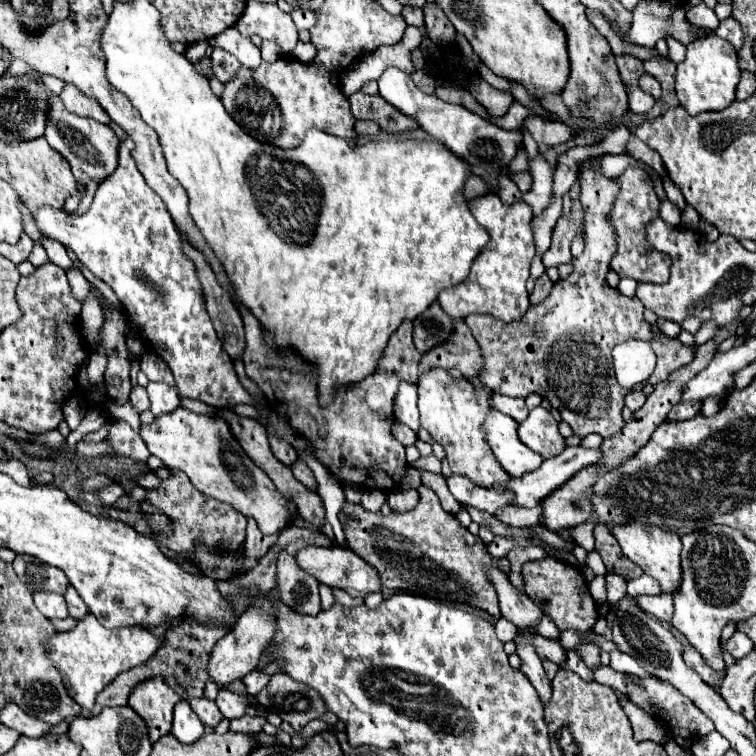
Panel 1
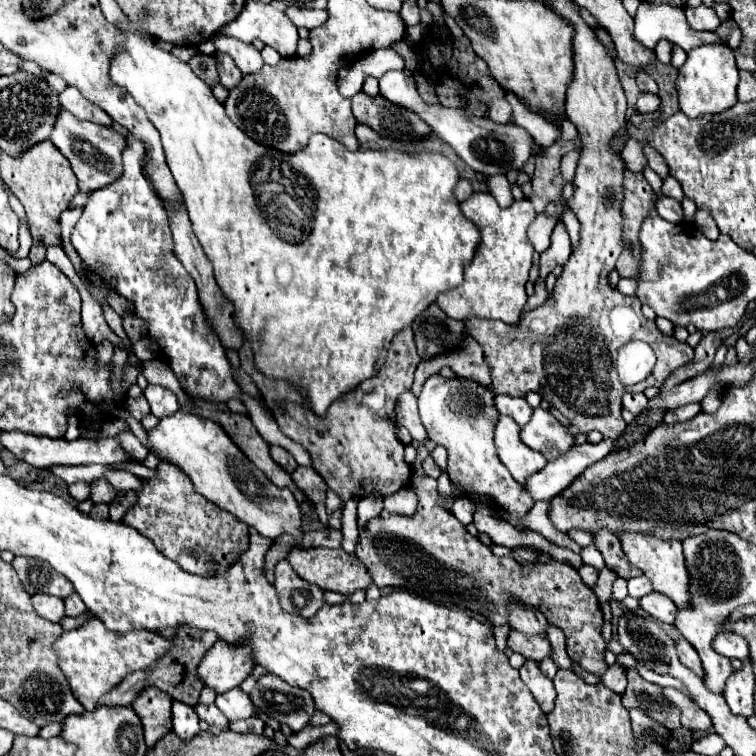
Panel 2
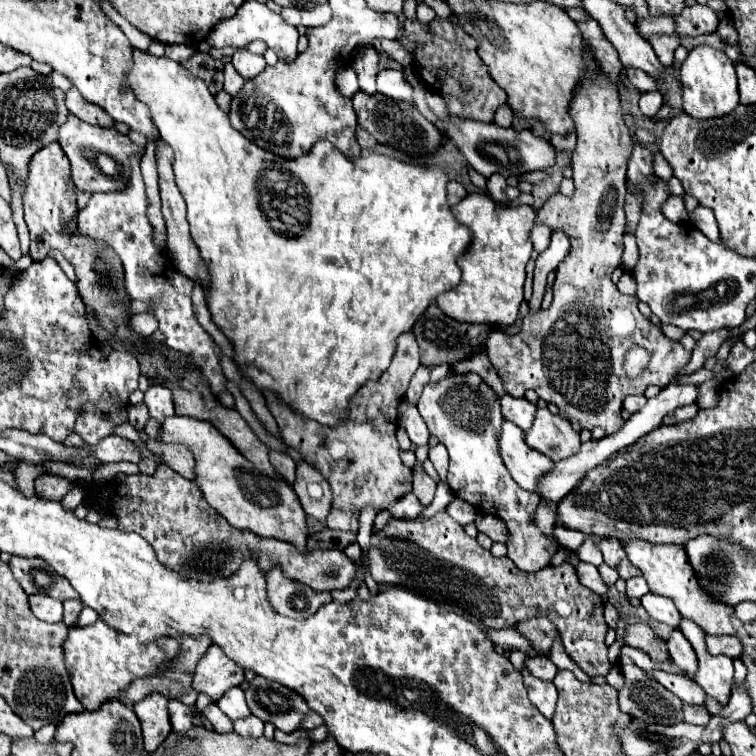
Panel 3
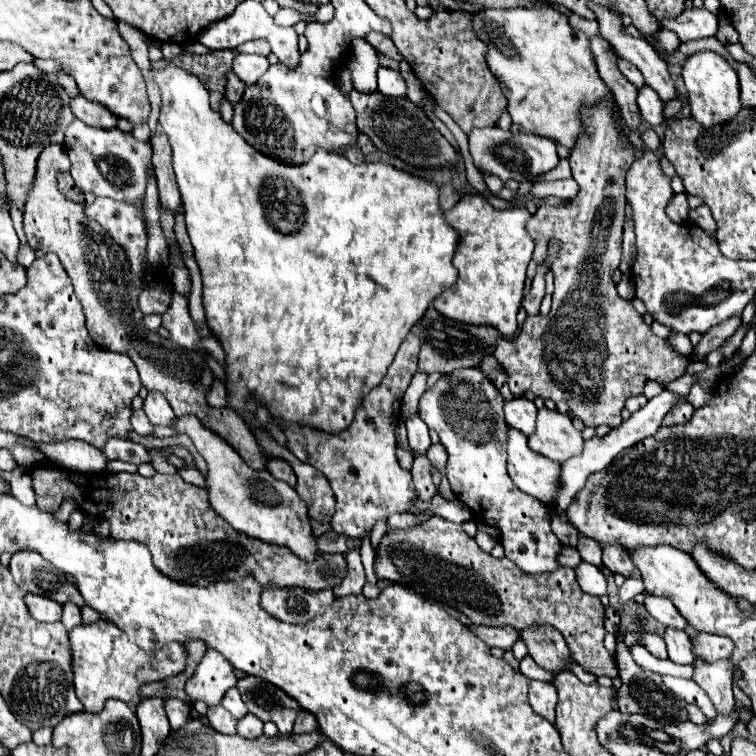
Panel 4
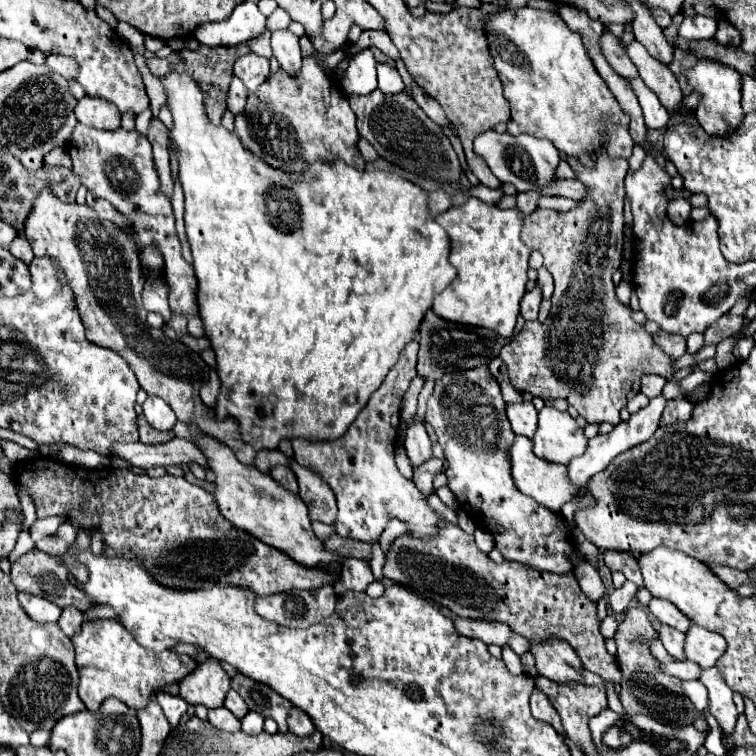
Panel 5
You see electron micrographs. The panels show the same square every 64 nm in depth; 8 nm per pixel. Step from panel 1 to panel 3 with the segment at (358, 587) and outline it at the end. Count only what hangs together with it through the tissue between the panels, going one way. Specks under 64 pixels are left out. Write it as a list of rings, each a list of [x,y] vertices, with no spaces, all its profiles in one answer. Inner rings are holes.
[[[160,464],[152,476],[126,476],[122,484],[98,484],[88,480],[72,482],[54,474],[42,474],[36,478],[36,496],[42,500],[62,500],[70,488],[84,490],[84,506],[116,514],[118,528],[122,532],[140,534],[154,548],[160,564],[200,582],[234,576],[246,558],[256,558],[262,574],[282,568],[286,578],[298,580],[316,592],[344,590],[356,576],[356,566],[342,550],[312,550],[308,554],[300,554],[292,544],[274,538],[258,538],[252,532],[232,528],[224,516],[220,516],[214,508],[208,508],[208,502],[196,482],[182,478],[166,464]]]

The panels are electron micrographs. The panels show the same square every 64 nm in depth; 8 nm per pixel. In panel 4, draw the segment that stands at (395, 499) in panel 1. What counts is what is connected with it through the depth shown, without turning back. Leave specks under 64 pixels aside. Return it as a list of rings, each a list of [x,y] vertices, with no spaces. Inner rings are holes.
[[[436,494],[432,500],[427,502],[418,500],[416,506],[420,510],[429,510],[434,515],[441,516],[457,524],[462,524],[466,520],[472,519],[472,513],[465,504],[459,500],[453,502],[446,501],[439,494]]]

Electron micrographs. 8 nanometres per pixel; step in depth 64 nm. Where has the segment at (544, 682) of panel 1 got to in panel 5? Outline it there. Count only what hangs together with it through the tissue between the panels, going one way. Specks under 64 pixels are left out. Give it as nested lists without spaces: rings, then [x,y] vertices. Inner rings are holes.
[[[534,688],[532,696],[530,696],[530,710],[532,710],[532,716],[536,720],[550,724],[564,738],[564,728],[562,728],[562,722],[560,722],[558,712],[552,708],[550,700],[546,696],[542,696],[542,692],[538,688]]]

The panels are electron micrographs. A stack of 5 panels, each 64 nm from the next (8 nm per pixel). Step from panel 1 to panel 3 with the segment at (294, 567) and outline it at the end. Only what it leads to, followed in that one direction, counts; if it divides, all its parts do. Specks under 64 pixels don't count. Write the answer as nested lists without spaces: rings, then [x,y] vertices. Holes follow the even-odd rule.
[[[278,568],[266,574],[266,586],[268,586],[270,606],[280,616],[294,620],[306,620],[320,606],[332,602],[330,592],[314,592],[312,588],[304,588],[304,584],[288,580]]]

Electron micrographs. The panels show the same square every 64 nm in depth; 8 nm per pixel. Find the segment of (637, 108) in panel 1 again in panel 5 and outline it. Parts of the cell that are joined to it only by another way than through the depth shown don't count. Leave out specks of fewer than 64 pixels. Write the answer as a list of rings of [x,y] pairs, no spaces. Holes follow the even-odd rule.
[[[634,78],[634,80],[626,80],[634,94],[638,96],[640,100],[640,106],[644,110],[644,118],[646,118],[646,126],[652,128],[652,130],[660,130],[660,128],[666,128],[668,122],[670,122],[670,114],[668,110],[660,104],[660,100],[656,100],[656,94],[652,90],[648,90],[648,86],[640,80],[640,78]]]

